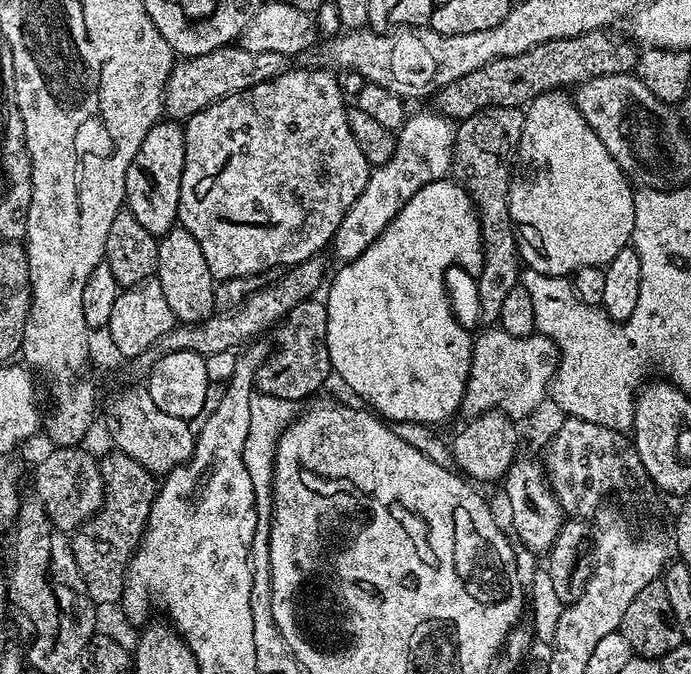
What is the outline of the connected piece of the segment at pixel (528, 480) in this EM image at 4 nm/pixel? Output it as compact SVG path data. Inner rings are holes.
M517 458L505 474L502 487L504 496L508 499L508 516L512 519L511 531L514 536L516 531L515 539L520 539L532 552L547 554L554 546L554 538L558 538L558 530L562 530L566 513L544 474L543 463L539 459Z

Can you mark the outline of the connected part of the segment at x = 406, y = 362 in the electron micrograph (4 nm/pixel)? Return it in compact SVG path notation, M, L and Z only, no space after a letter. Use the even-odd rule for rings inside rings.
M452 178L430 182L402 206L361 256L339 267L326 288L326 342L333 373L340 375L341 382L354 395L361 396L363 403L385 421L413 420L418 424L440 426L443 420L457 415L472 365L474 336L452 313L444 275L448 268L456 267L465 268L476 278L484 269L480 219L476 217L476 207L467 190Z

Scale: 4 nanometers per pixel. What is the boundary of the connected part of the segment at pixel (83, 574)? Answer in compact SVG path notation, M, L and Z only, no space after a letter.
M112 450L108 457L100 460L100 474L104 483L104 506L94 513L84 525L71 533L72 553L74 562L78 566L78 574L84 583L84 592L92 600L93 605L121 603L124 594L124 578L128 574L128 563L132 561L132 554L144 532L152 504L156 500L158 491L157 477L153 476L146 466L142 466L124 452Z

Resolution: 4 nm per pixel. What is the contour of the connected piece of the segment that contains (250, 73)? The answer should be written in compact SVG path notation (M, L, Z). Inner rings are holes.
M238 44L219 47L209 54L179 59L170 70L164 87L163 115L177 122L187 121L214 101L272 80L278 74L288 71L289 67L289 57L275 54L274 51L247 51Z

